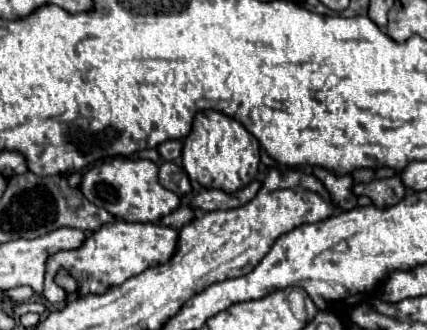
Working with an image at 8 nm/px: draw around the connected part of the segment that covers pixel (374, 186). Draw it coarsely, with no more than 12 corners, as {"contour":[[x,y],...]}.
{"contour":[[374,179],[354,185],[356,195],[366,195],[376,207],[392,207],[404,199],[402,179]]}

